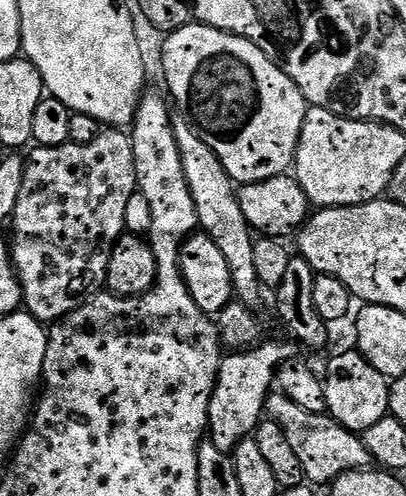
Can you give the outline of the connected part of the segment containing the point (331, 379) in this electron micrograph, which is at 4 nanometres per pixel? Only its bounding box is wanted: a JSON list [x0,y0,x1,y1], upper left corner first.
[323,349,390,433]

